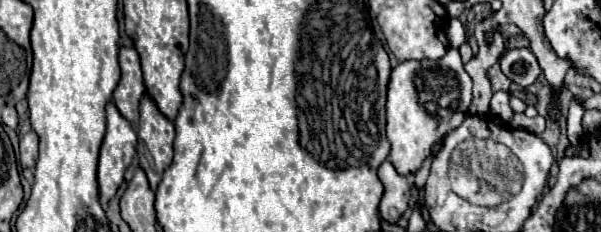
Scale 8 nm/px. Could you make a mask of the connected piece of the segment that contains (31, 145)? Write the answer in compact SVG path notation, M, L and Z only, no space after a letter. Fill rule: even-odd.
M31 130L21 138L21 164L23 168L35 168L37 162L37 148L39 148L39 138Z

